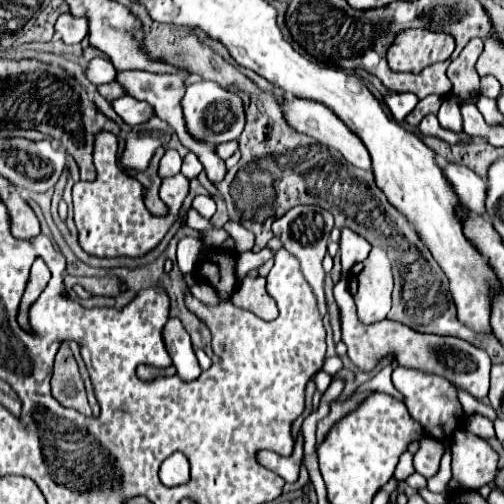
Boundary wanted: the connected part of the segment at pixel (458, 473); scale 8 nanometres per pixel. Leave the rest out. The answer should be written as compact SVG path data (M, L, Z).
M458 431L456 439L451 442L451 470L454 479L474 491L494 479L498 469L498 455L484 439L468 431Z

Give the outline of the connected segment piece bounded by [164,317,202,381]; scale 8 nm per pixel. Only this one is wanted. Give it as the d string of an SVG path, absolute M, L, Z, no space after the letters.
M172 317L164 327L164 343L176 367L176 375L184 381L194 381L200 377L202 369L196 361L190 335L184 331L178 317Z

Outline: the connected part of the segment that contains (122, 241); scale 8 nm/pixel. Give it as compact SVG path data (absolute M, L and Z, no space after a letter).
M100 133L94 143L94 167L96 179L94 181L80 181L74 185L74 221L78 227L78 241L86 253L98 257L140 257L148 253L148 249L156 247L160 239L166 235L172 221L178 217L178 209L182 207L188 195L188 179L178 173L162 181L162 201L168 205L168 217L152 215L144 205L144 191L140 183L130 177L118 165L118 141L112 133Z

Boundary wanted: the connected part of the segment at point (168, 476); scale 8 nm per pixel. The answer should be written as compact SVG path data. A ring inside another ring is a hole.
M174 453L163 461L159 478L167 487L186 484L190 480L190 465L182 453Z

